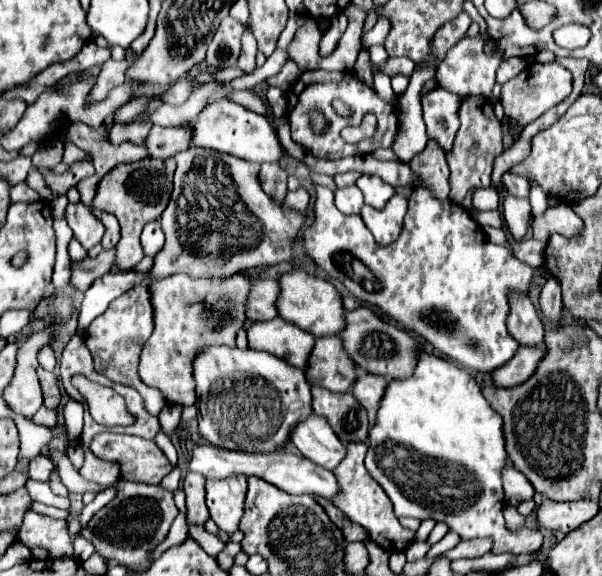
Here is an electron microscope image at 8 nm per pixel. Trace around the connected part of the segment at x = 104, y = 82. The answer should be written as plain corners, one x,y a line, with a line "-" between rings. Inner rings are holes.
132,52
132,54
134,54
132,60
122,60
118,64
104,64
102,66
102,72
96,82
96,92
92,92
92,96
96,96
96,100
100,100
100,96
108,96
110,88
114,88
116,84
126,82
126,76
124,76
126,68
130,68
140,58
138,52

